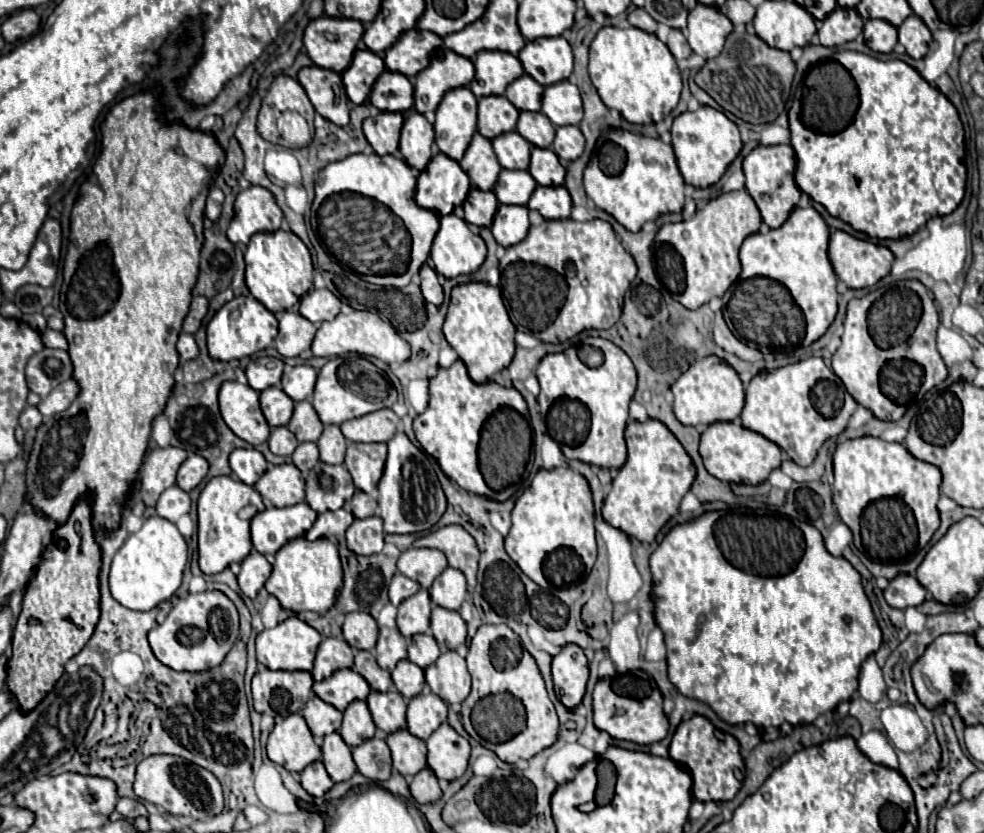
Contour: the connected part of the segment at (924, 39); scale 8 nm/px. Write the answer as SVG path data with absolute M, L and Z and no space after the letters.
M909 15L899 31L899 43L907 49L907 55L913 59L923 59L931 41L931 33L917 15Z

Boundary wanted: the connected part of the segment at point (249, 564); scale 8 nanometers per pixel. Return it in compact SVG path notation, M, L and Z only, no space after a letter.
M251 549L251 553L241 561L241 571L237 575L237 581L241 591L247 597L255 599L257 591L263 587L269 575L271 575L271 565L265 559L265 555L261 555L257 549Z

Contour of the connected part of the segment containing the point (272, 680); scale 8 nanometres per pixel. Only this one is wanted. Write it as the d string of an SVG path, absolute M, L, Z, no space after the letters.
M259 667L253 677L253 707L259 713L267 713L271 717L287 717L303 711L309 697L313 697L313 677L309 671L271 671L267 667Z

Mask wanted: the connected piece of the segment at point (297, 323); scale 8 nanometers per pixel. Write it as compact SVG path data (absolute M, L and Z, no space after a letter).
M285 311L279 319L279 335L275 347L283 357L297 357L301 351L311 347L317 327L295 311Z

